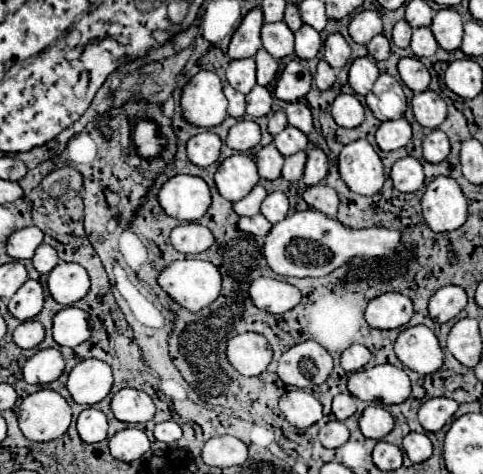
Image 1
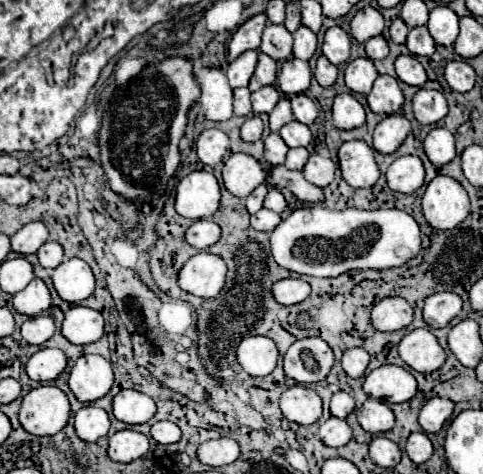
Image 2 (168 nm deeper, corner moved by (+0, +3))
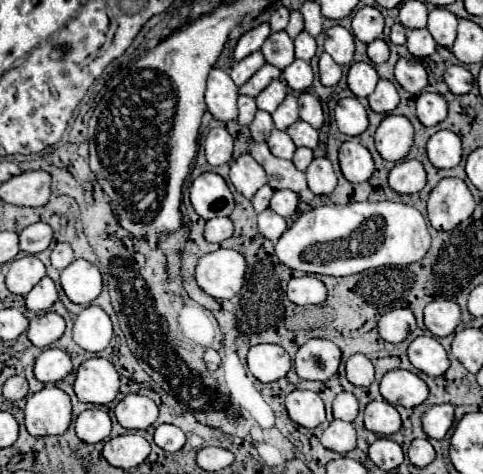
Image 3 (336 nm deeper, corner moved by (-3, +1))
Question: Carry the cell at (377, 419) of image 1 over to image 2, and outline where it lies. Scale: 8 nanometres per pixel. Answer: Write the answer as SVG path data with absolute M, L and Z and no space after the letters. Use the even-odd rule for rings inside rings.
M366 399L356 415L368 433L386 433L394 427L394 413L378 399Z

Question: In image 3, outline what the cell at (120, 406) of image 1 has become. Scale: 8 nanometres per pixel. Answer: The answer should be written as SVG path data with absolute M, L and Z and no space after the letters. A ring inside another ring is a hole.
M127 395L115 405L115 417L125 429L147 429L157 419L157 405L143 395Z

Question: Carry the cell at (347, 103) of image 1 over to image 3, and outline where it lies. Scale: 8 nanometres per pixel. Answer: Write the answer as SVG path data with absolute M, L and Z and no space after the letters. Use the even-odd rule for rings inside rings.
M341 99L335 107L335 121L341 133L361 135L367 129L367 111L359 99Z

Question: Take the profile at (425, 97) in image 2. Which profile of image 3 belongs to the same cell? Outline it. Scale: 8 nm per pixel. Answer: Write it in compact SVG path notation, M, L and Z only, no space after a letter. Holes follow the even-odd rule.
M421 93L417 97L417 117L423 125L437 125L447 117L447 101L439 93Z

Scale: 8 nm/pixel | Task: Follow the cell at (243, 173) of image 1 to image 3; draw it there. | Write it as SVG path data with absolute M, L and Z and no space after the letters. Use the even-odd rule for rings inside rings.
M249 153L241 155L231 163L229 179L235 185L235 189L243 193L247 199L251 199L257 193L257 189L267 183L265 169Z

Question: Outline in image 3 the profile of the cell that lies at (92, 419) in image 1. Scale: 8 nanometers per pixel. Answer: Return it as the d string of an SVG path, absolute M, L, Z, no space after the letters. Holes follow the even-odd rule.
M89 409L83 411L77 419L75 419L75 431L77 437L85 443L99 443L109 439L111 433L111 419L105 411L101 409Z

